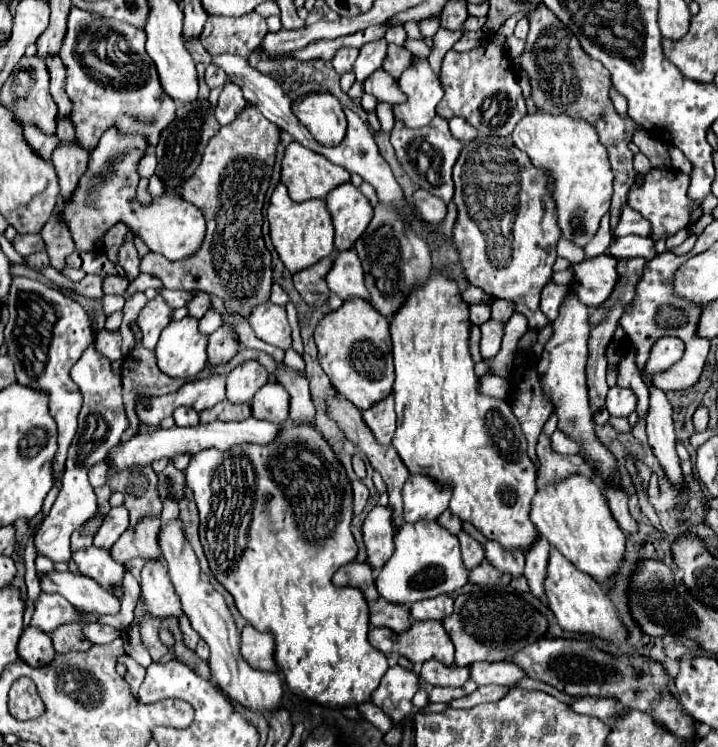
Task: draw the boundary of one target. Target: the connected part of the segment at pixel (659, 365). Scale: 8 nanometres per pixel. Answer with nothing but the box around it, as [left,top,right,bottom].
[645,337,683,375]

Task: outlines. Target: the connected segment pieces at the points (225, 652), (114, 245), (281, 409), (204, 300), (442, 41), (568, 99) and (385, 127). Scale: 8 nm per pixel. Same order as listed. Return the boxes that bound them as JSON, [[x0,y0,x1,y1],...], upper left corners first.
[[159,519,281,715],[104,223,127,263],[251,381,289,425],[187,291,211,319],[429,29,463,73],[515,3,635,225],[376,102,395,132]]

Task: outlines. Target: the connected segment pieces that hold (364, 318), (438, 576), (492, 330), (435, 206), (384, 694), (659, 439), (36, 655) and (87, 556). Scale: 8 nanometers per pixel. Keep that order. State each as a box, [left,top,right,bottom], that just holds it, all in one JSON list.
[[315,299,395,411],[377,521,469,603],[481,319,505,359],[413,189,447,223],[371,665,449,727],[645,379,685,487],[17,627,55,667],[73,545,123,591]]

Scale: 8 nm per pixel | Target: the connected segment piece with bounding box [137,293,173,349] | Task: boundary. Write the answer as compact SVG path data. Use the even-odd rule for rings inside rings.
M157 293L151 301L147 301L147 305L141 309L137 323L143 331L143 347L155 349L161 331L169 325L173 315L173 309L165 303L163 295Z

